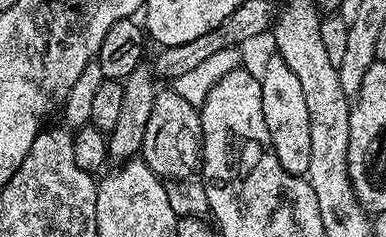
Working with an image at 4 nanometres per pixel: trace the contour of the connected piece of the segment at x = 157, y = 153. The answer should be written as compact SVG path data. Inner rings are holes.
M172 89L158 90L148 118L146 133L140 158L162 180L187 179L200 168L201 142L203 141L203 125L198 108L191 105L191 101L183 101L179 93Z

